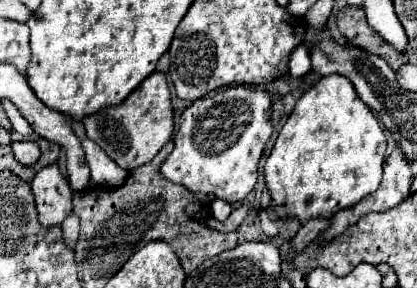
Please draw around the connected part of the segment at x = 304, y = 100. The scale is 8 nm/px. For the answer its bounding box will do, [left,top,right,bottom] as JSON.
[263,75,387,225]

